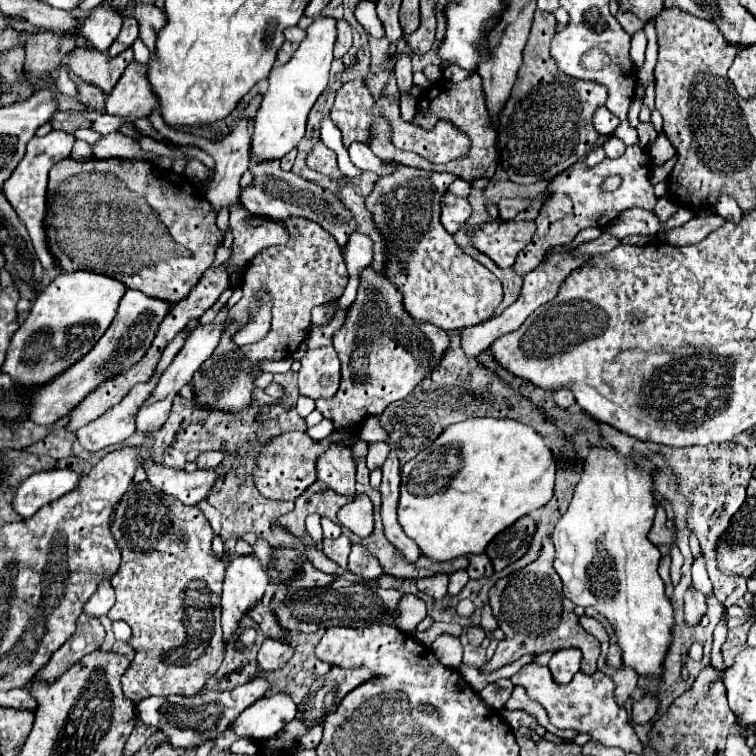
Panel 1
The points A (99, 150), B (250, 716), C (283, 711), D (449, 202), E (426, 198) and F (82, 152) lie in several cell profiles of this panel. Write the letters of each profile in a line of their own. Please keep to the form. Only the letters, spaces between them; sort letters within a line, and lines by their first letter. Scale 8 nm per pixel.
A
B C
D
E
F

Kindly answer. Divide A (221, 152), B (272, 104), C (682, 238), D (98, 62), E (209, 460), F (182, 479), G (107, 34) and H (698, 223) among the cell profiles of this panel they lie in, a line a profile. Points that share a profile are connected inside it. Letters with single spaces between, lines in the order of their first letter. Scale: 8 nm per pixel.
A
B
C H
D
E
F
G

